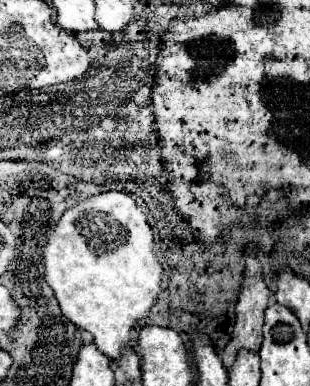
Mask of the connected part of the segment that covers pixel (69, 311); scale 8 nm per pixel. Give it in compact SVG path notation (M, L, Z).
M103 192L79 202L67 210L57 222L45 248L45 280L53 288L61 312L77 328L87 330L95 346L111 360L121 360L123 350L133 350L133 334L141 320L145 320L161 294L163 266L155 254L153 230L147 216L141 212L137 202L123 192Z

